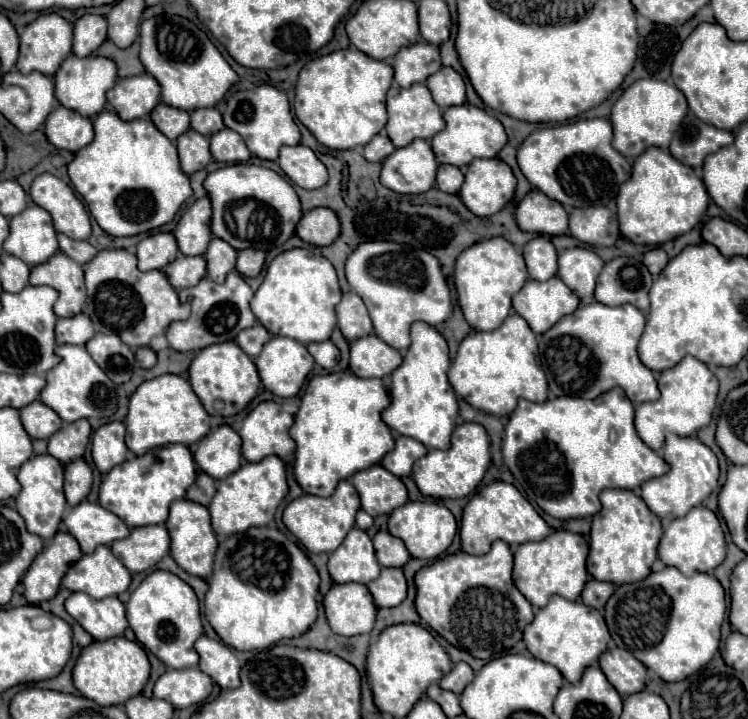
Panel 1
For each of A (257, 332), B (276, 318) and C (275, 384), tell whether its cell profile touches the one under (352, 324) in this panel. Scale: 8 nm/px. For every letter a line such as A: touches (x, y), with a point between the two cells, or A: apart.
A: apart
B: touches (336, 313)
C: apart

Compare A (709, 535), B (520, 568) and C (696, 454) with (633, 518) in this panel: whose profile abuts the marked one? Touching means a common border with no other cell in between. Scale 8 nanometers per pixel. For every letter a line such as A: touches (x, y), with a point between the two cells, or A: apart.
A: touches (658, 544)
B: touches (586, 560)
C: touches (651, 510)

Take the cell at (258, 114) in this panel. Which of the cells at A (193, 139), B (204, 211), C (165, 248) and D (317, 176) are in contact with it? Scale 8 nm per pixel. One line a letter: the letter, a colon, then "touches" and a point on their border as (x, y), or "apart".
A: apart
B: apart
C: apart
D: touches (284, 145)

